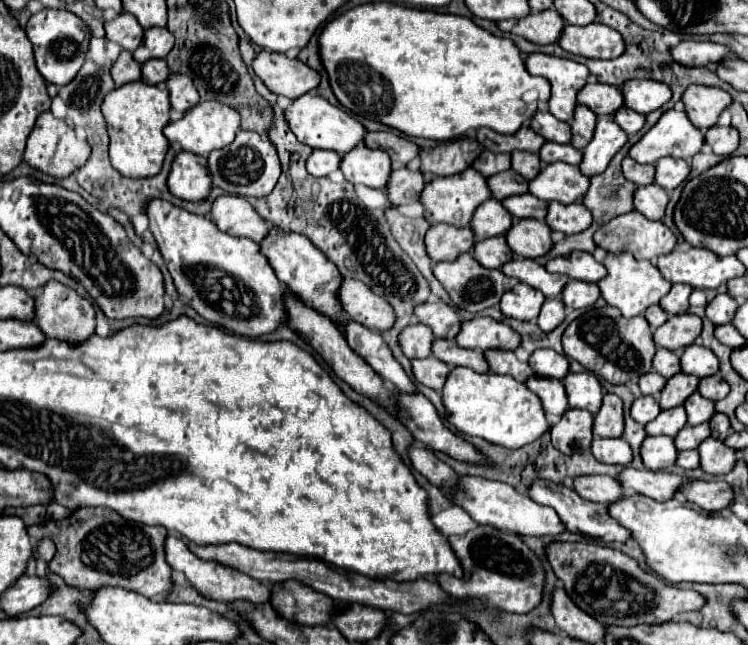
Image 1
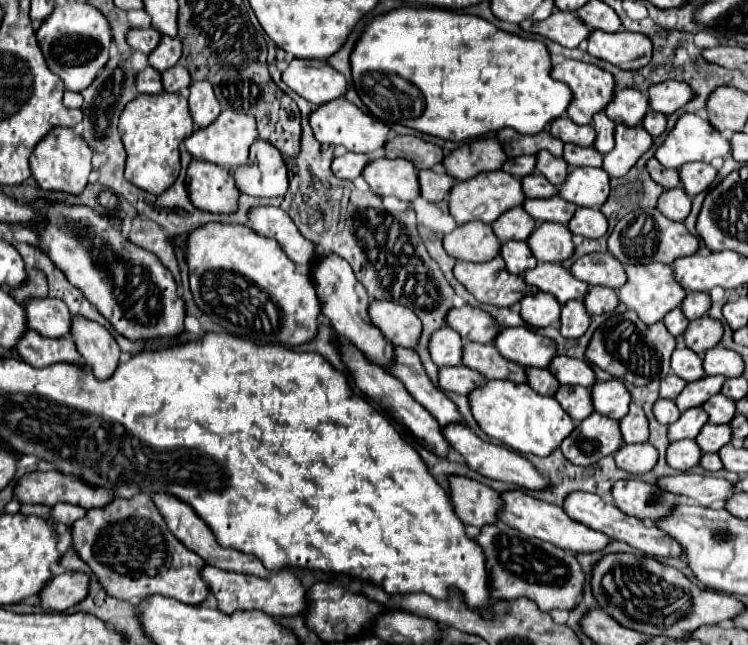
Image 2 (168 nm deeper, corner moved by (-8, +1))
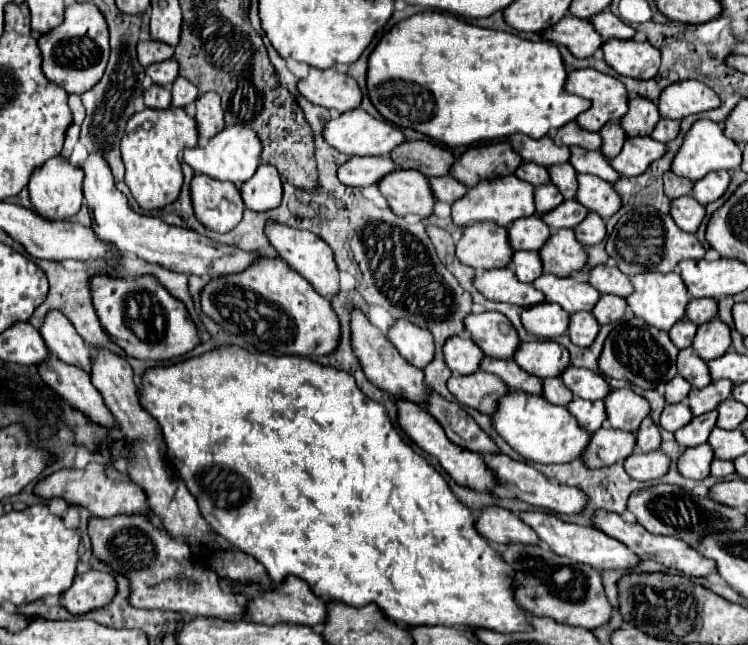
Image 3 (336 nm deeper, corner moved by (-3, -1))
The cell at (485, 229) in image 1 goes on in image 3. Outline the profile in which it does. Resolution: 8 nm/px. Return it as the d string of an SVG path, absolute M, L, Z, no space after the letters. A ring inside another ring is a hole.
M535 214L531 218L519 218L509 226L509 240L515 250L539 252L551 236L551 228Z

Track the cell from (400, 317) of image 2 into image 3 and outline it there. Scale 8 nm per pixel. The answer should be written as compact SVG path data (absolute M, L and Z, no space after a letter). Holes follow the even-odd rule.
M397 320L395 326L389 330L389 342L415 368L425 368L435 356L433 334L411 322Z

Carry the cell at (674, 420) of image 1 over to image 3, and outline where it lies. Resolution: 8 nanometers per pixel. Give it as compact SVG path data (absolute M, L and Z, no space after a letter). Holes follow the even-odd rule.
M715 410L707 412L703 416L693 418L687 426L683 426L683 430L675 432L675 438L677 438L679 446L683 446L683 448L695 448L699 444L705 444L707 438L709 438L709 434L711 434L711 430L715 428L715 422L717 422Z

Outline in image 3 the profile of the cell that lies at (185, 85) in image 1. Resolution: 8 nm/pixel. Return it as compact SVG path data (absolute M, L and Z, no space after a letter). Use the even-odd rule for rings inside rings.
M201 94L197 98L197 116L199 122L199 144L207 144L217 132L225 128L221 98L217 94Z

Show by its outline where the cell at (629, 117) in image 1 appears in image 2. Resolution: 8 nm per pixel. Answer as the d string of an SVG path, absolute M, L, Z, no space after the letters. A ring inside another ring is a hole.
M648 110L644 120L642 120L642 126L644 126L646 132L650 132L650 136L656 138L656 136L660 136L666 130L666 116Z

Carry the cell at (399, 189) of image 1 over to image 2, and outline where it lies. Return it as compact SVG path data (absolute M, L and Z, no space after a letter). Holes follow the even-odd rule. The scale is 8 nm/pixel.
M420 170L418 184L420 184L420 196L424 200L442 202L448 194L448 188L452 188L454 182L446 174L436 174L432 170Z

